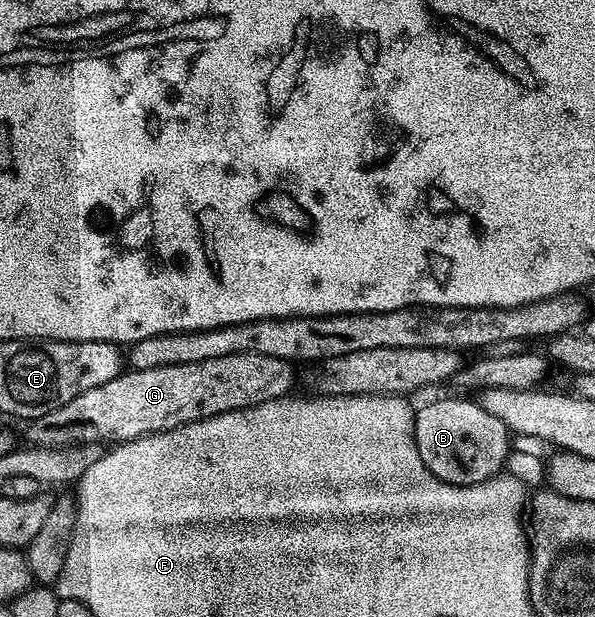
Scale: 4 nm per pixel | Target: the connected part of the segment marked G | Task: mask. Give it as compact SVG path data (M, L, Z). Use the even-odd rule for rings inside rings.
M239 352L235 356L215 356L215 360L199 360L195 364L167 364L167 368L143 368L142 370L126 369L111 380L107 380L107 384L99 384L99 388L87 388L87 392L83 392L79 396L67 400L67 404L63 404L59 408L55 408L43 416L32 419L32 421L26 425L29 427L25 430L24 441L30 446L42 446L43 448L51 448L52 450L64 450L66 446L97 446L98 444L102 444L101 442L109 442L105 444L130 442L131 440L142 438L148 434L167 432L168 430L174 430L175 428L186 426L192 422L198 422L204 418L219 416L223 412L235 412L243 408L251 408L255 404L263 404L267 400L284 398L290 393L289 388L293 384L293 370L295 370L294 363L288 362L287 360L279 360L279 356L259 356L255 352Z

